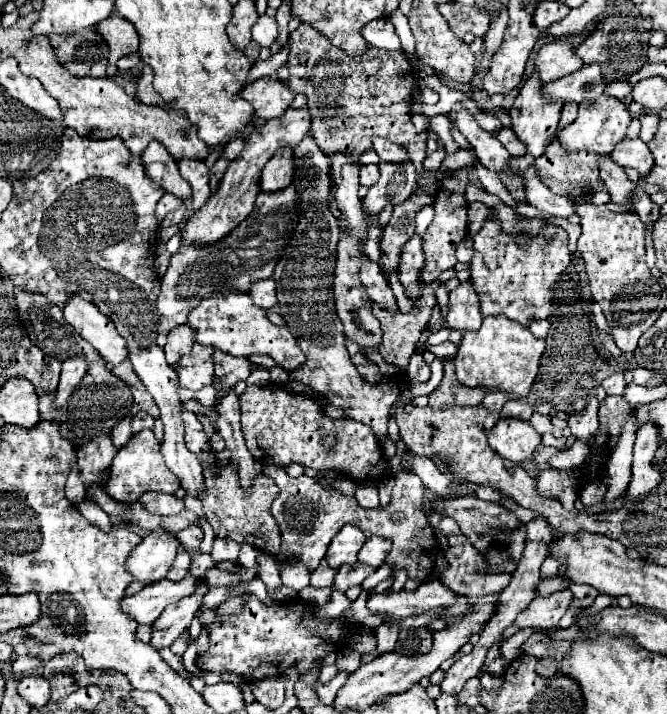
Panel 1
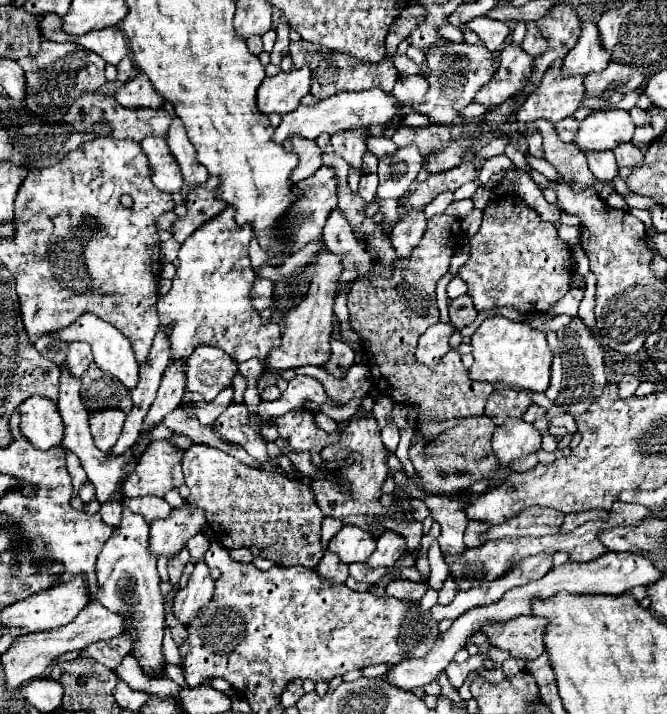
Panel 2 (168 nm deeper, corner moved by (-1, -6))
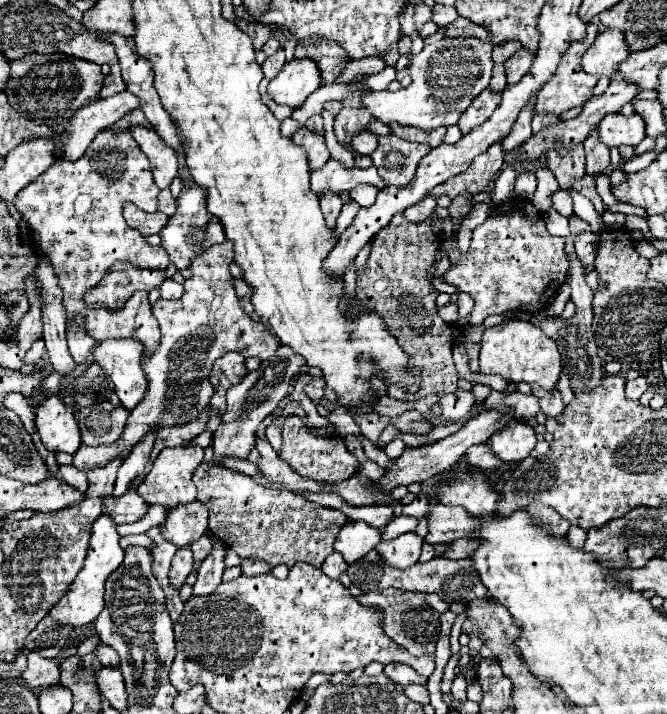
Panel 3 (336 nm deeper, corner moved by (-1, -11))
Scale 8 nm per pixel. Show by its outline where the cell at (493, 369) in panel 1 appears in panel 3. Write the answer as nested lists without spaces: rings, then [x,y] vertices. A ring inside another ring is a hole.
[[[517,318],[503,320],[501,324],[485,330],[481,340],[479,364],[481,374],[499,374],[513,384],[527,382],[531,386],[543,386],[545,390],[553,390],[561,374],[561,354],[557,344],[541,328]]]

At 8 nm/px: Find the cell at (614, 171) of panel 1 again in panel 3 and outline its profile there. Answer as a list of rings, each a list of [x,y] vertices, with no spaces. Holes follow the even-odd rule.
[[[593,128],[587,140],[583,140],[583,148],[587,154],[587,174],[595,176],[605,172],[609,166],[609,148],[599,140],[599,130]]]

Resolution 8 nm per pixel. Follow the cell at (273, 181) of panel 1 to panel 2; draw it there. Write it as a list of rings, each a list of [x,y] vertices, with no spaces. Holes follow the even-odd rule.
[[[293,135],[283,143],[283,147],[287,151],[297,151],[297,155],[299,155],[299,165],[291,173],[293,183],[299,183],[299,181],[311,177],[321,167],[321,151],[315,145],[315,141],[307,141],[303,137]]]

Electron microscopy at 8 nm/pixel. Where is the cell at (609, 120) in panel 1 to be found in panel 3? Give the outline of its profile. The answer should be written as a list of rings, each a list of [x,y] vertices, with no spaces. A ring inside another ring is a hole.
[[[639,114],[605,116],[599,124],[599,136],[607,146],[637,146],[645,138],[645,120]]]

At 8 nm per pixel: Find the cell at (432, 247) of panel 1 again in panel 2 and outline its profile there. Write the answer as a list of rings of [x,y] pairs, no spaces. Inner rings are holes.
[[[433,215],[427,221],[427,229],[411,257],[403,263],[395,263],[393,269],[375,265],[373,273],[369,279],[359,277],[353,281],[351,291],[347,293],[347,307],[351,315],[351,327],[361,335],[367,359],[369,359],[369,369],[375,379],[377,389],[393,397],[397,403],[409,403],[419,409],[419,421],[423,419],[447,419],[447,417],[471,417],[471,415],[483,415],[485,403],[489,395],[493,393],[493,385],[489,383],[475,383],[469,379],[467,369],[463,367],[461,355],[456,351],[449,351],[439,362],[434,370],[427,369],[415,361],[415,347],[419,337],[435,323],[439,323],[439,309],[435,301],[435,285],[437,281],[447,273],[449,261],[455,253],[453,247],[457,247],[463,241],[465,233],[461,229],[461,219],[455,219],[451,215]]]

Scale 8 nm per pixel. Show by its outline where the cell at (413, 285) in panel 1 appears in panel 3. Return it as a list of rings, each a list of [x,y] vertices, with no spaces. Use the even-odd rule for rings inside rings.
[[[427,196],[427,198],[421,200],[419,204],[407,208],[407,212],[403,212],[403,216],[405,216],[407,220],[411,220],[411,222],[425,222],[425,220],[433,214],[435,206],[437,206],[437,200],[435,200],[433,196]]]

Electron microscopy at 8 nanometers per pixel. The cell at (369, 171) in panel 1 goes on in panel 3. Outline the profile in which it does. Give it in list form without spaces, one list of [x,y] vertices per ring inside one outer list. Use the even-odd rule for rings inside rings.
[[[363,184],[363,186],[355,186],[349,196],[353,202],[357,202],[359,206],[371,206],[375,202],[375,196],[377,196],[377,188],[371,188],[369,184]]]

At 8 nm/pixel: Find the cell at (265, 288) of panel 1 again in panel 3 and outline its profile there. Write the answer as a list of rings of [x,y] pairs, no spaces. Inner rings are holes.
[[[235,278],[233,280],[233,286],[235,286],[235,292],[237,292],[237,296],[239,296],[239,300],[241,300],[241,304],[243,304],[243,310],[247,312],[247,314],[253,314],[255,310],[253,310],[253,304],[251,304],[251,288],[245,284],[245,280],[243,278]]]

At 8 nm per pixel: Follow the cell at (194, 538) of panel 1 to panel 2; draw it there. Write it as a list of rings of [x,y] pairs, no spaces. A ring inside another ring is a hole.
[[[197,533],[195,537],[191,537],[191,539],[187,541],[187,549],[189,549],[191,557],[199,561],[199,559],[203,559],[205,551],[209,549],[209,541],[207,541],[207,537],[205,537],[203,533]]]

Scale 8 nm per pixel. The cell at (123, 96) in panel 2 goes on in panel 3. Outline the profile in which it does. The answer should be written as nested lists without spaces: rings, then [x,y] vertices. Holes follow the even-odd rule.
[[[125,90],[109,98],[97,98],[85,108],[79,108],[61,132],[63,158],[71,162],[79,160],[99,130],[113,126],[119,118],[137,106],[139,100],[135,100],[135,96]]]

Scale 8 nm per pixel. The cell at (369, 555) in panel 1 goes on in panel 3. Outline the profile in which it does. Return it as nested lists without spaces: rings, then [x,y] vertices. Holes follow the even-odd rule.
[[[407,532],[393,540],[379,542],[377,552],[393,568],[407,568],[417,564],[421,556],[421,546],[423,546],[423,538],[417,536],[415,532]]]

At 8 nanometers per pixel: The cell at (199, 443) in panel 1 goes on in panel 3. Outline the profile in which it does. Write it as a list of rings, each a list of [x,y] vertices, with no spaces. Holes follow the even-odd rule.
[[[209,462],[197,468],[195,486],[197,500],[209,508],[209,528],[223,534],[227,546],[241,558],[259,558],[273,566],[307,562],[321,568],[325,556],[333,552],[339,530],[347,522],[347,516],[339,510],[317,506],[289,490],[267,490],[241,472]]]

